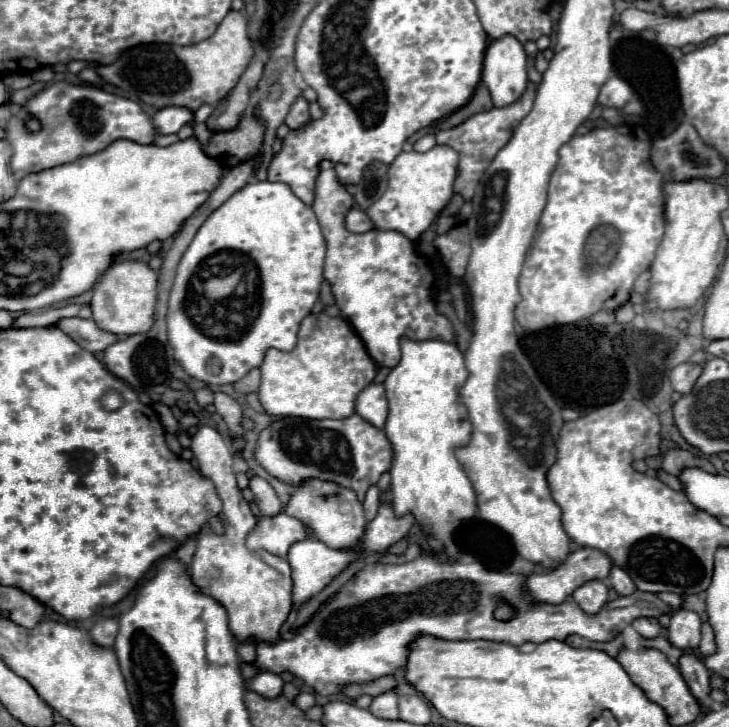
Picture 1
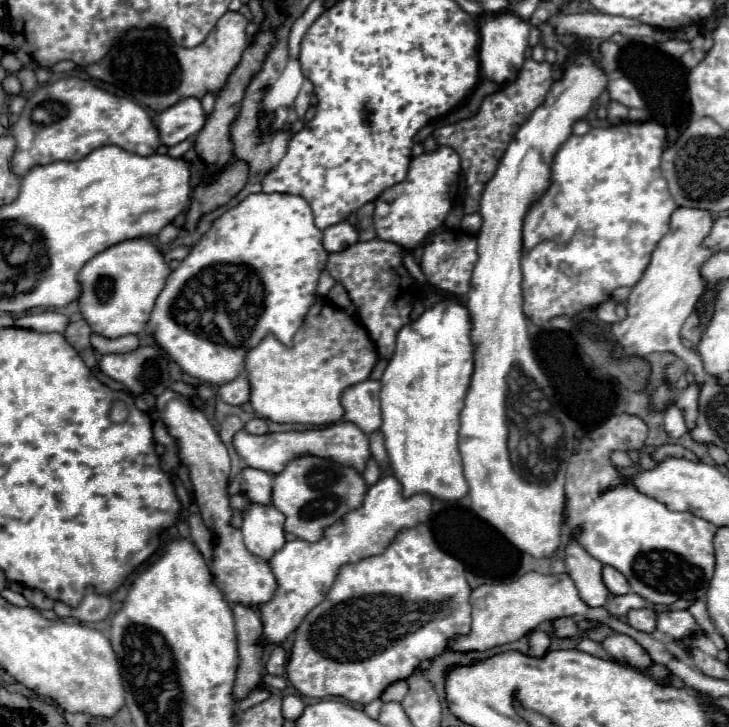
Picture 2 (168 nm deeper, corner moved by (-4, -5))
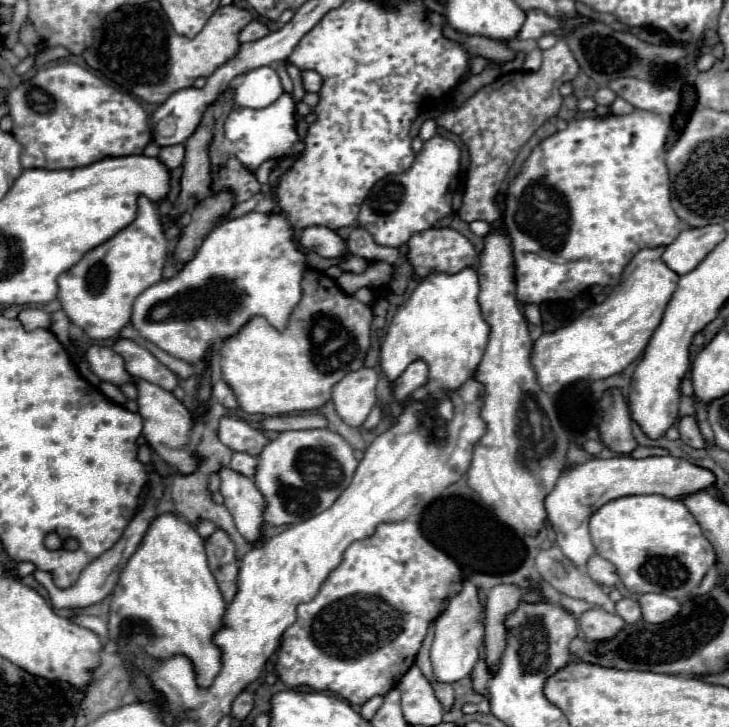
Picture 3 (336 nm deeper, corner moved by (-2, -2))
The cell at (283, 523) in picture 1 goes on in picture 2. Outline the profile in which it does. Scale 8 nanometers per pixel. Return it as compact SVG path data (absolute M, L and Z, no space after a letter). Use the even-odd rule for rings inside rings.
M250 503L244 511L246 515L242 523L242 535L248 551L266 561L272 559L272 555L286 543L284 515L280 515L280 511L276 511L272 505L254 503Z

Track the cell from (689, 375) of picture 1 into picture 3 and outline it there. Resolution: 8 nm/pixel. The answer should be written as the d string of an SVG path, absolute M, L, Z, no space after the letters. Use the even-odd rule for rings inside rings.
M686 416L678 420L678 430L680 430L680 440L692 448L704 448L704 438L698 430L698 424L694 418Z

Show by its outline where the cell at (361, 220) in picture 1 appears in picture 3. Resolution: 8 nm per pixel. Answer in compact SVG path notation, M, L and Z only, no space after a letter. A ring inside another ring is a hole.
M304 228L300 232L300 244L324 258L340 258L346 252L346 242L330 228Z

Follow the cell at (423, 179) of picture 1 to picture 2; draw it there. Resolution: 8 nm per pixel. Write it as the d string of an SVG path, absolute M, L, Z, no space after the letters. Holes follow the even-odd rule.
M438 147L434 153L422 153L420 157L412 157L410 169L404 181L388 187L378 199L376 199L376 209L374 209L374 229L378 239L382 241L392 241L402 245L404 249L412 251L418 247L426 235L442 227L450 207L452 207L452 197L454 197L454 183L458 183L458 173L460 173L460 157L452 147Z

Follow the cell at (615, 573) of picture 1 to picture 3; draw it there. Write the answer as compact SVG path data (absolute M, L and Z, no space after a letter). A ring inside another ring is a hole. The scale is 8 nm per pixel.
M598 554L590 556L590 560L586 562L586 572L594 582L598 582L602 586L614 586L616 580L618 580L618 574L616 574L614 566Z

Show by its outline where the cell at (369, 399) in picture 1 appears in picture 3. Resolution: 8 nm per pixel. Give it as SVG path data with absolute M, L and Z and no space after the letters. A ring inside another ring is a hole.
M362 366L334 384L332 402L346 424L360 426L366 420L370 408L376 404L376 382L376 370Z

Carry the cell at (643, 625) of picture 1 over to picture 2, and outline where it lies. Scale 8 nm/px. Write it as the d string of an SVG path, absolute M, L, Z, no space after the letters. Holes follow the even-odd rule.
M646 607L646 609L634 609L626 615L628 625L632 625L634 629L642 631L642 633L654 633L656 631L656 611L654 607Z

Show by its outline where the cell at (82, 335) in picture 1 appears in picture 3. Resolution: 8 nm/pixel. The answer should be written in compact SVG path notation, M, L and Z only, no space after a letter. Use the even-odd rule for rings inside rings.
M120 338L114 344L114 352L124 356L126 372L130 372L130 376L142 378L142 380L152 382L152 384L158 384L164 390L174 390L176 388L178 380L176 380L174 372L168 370L164 364L160 364L146 348L138 346L136 342Z

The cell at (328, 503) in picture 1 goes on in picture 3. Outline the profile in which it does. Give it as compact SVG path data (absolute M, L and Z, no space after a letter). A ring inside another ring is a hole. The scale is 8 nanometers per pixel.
M286 430L270 440L256 464L254 484L266 500L264 520L272 526L304 522L334 504L348 488L358 460L352 446L336 432L322 430Z

